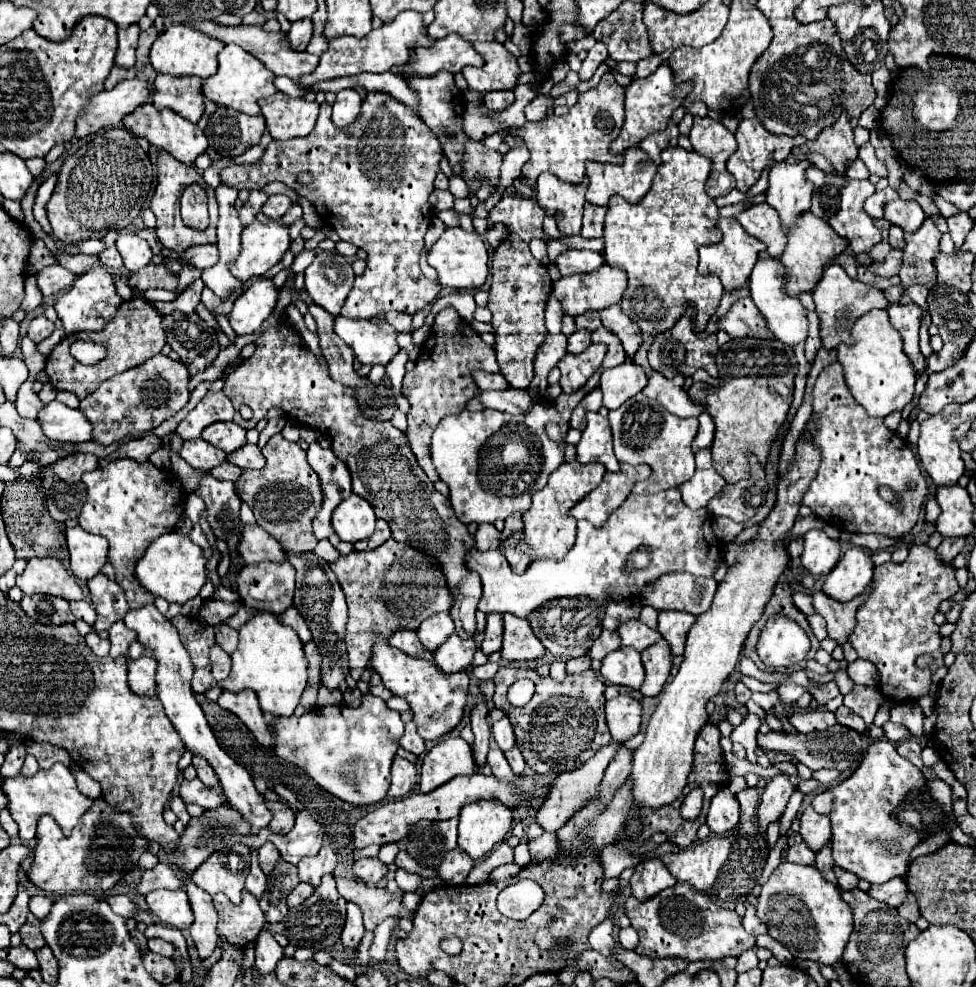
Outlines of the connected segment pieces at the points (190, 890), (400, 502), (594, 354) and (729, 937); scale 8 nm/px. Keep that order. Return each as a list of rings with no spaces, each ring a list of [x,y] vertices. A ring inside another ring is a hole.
[[[187,880],[185,890],[189,894],[189,902],[191,902],[191,908],[195,914],[195,922],[189,928],[189,932],[191,932],[191,938],[197,946],[199,958],[207,960],[217,946],[217,934],[215,934],[215,926],[219,922],[217,912],[213,908],[211,896],[205,894],[205,890],[197,888],[191,880]]]
[[[285,322],[269,326],[261,336],[265,346],[257,348],[251,358],[225,378],[223,392],[233,402],[233,408],[239,412],[241,404],[247,404],[253,410],[251,420],[243,420],[235,414],[233,422],[245,430],[255,428],[271,406],[279,406],[293,424],[309,424],[311,428],[325,432],[331,438],[331,450],[351,472],[353,492],[365,498],[373,506],[377,518],[383,518],[389,524],[393,538],[439,560],[441,570],[447,576],[449,592],[453,592],[463,630],[473,636],[477,630],[475,610],[481,588],[479,576],[465,570],[465,554],[475,544],[467,526],[457,520],[451,502],[433,488],[433,482],[417,464],[407,436],[391,422],[365,418],[355,402],[353,390],[331,380],[327,364],[319,364],[319,360],[301,346],[297,336],[293,336],[295,340],[289,340],[291,336],[287,334],[297,332]]]
[[[591,344],[581,354],[567,354],[559,362],[559,370],[561,370],[559,384],[561,384],[563,392],[569,394],[569,392],[583,388],[585,382],[589,380],[589,376],[601,366],[605,352],[607,352],[605,344]]]
[[[677,882],[647,902],[629,896],[625,914],[641,940],[635,952],[647,954],[649,958],[683,958],[687,962],[721,960],[725,956],[739,956],[755,946],[755,936],[745,932],[737,912],[719,908],[703,892],[685,882]]]

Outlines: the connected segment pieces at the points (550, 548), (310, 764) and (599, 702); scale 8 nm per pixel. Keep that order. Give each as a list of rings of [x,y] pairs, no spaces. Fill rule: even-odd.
[[[577,460],[565,462],[551,474],[547,486],[535,492],[531,508],[523,514],[525,528],[521,538],[521,546],[525,546],[525,552],[531,558],[537,558],[537,556],[561,558],[565,556],[565,552],[571,550],[577,534],[577,520],[567,514],[585,494],[589,494],[593,488],[599,486],[599,482],[603,480],[603,474],[605,474],[605,468],[599,462],[591,462],[591,464],[579,464]]]
[[[363,694],[359,708],[351,708],[345,704],[331,704],[331,706],[313,708],[297,720],[295,716],[277,718],[273,726],[273,736],[275,736],[273,750],[281,760],[303,768],[329,794],[353,806],[371,806],[381,802],[387,796],[387,790],[391,784],[391,762],[397,754],[403,728],[405,724],[397,710],[387,708],[387,704],[373,694]]]
[[[503,666],[495,674],[493,682],[493,702],[497,708],[509,714],[517,736],[517,746],[521,748],[523,758],[533,772],[559,774],[577,770],[611,742],[611,734],[605,722],[605,684],[597,678],[593,670],[567,676],[565,682],[555,682],[551,678],[539,678],[539,674],[533,670]],[[519,678],[529,678],[535,682],[535,696],[523,708],[515,708],[507,700],[509,686]]]

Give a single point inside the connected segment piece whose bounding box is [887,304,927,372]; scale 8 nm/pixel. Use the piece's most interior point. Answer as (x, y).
(906, 319)

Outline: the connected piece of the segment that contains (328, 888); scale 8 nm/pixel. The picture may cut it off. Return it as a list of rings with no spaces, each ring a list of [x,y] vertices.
[[[327,874],[323,878],[321,886],[315,888],[313,896],[309,900],[305,900],[305,904],[301,904],[297,908],[291,908],[285,916],[285,922],[279,922],[275,926],[267,924],[265,930],[283,934],[289,940],[289,944],[293,944],[297,948],[305,946],[305,948],[313,948],[313,950],[329,950],[339,940],[341,928],[345,924],[345,906],[347,906],[347,900],[341,898],[341,894],[337,892],[333,874]]]

